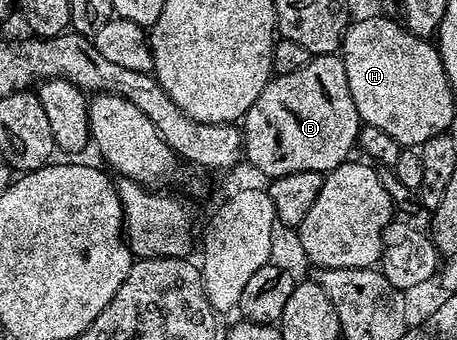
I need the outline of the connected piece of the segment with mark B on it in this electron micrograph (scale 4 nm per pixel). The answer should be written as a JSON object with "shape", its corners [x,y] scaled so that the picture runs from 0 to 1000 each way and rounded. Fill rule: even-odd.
{"shape":[[[742,162],[683,165],[661,206],[643,218],[597,221],[586,250],[565,276],[556,312],[534,338],[530,385],[534,394],[532,468],[545,471],[584,524],[652,512],[654,506],[698,506],[716,512],[755,479],[781,432],[779,409],[792,356],[775,288],[766,288],[766,241],[757,241],[757,194]]]}

